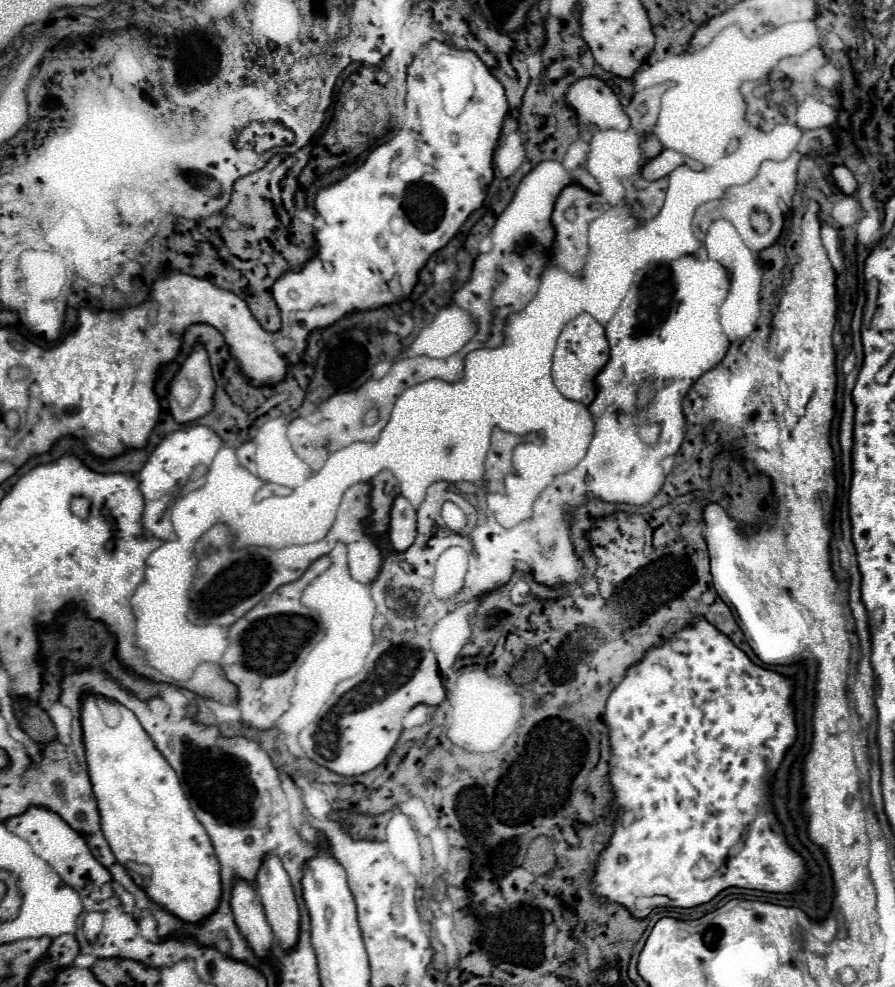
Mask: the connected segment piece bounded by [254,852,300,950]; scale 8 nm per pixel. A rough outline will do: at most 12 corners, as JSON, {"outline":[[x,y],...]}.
{"outline":[[264,856],[254,884],[282,950],[294,948],[298,904],[280,858]]}

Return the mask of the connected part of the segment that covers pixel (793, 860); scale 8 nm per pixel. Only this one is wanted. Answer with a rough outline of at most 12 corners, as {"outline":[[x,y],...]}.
{"outline":[[694,618],[612,690],[634,918],[806,880],[790,678]]}

